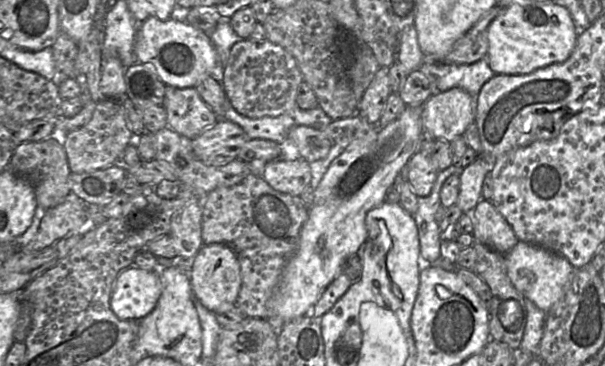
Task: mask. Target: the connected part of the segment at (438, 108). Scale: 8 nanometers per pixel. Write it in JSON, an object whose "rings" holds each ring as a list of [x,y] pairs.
{"rings":[[[452,88],[430,97],[421,108],[423,131],[430,132],[436,140],[452,142],[461,137],[467,128],[475,122],[477,98],[461,88]]]}

